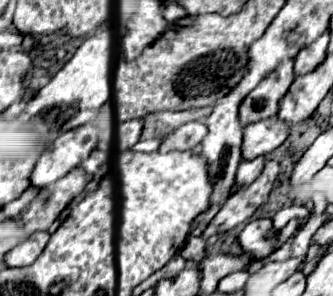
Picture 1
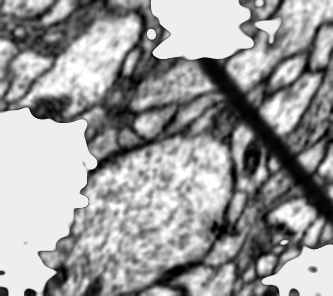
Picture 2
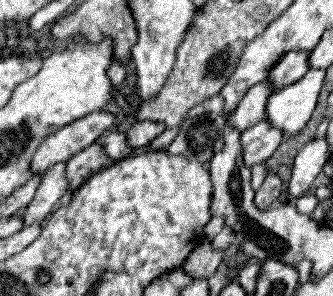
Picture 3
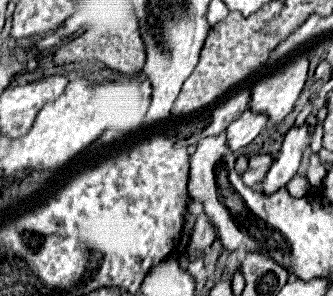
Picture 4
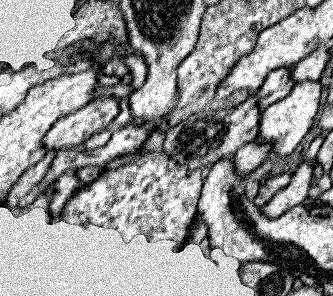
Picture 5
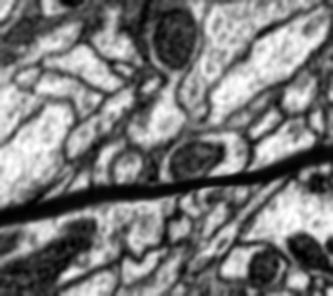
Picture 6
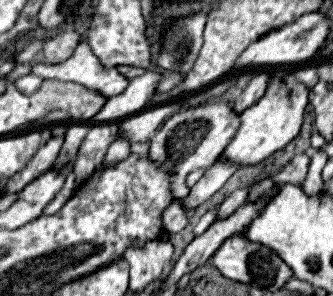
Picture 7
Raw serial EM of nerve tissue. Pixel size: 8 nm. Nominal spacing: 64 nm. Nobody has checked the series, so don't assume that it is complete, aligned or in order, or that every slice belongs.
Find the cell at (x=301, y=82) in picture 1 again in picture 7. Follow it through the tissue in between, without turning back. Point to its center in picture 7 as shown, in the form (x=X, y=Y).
(x=267, y=128)

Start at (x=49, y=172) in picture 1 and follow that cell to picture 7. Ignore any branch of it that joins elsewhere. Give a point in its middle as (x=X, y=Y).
(x=142, y=91)

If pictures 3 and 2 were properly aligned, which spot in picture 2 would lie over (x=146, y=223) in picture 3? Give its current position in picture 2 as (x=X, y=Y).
(x=162, y=211)

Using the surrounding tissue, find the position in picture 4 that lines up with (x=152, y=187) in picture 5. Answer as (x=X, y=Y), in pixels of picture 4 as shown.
(x=130, y=162)

